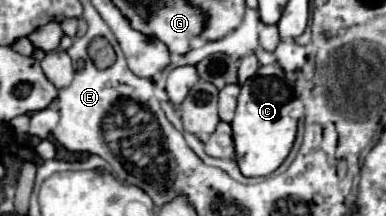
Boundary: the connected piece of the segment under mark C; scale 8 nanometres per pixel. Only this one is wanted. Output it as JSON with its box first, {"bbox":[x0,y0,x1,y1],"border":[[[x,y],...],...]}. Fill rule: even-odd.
{"bbox":[231,64,297,176],"border":[[[277,64],[261,66],[259,72],[241,86],[231,128],[235,162],[239,164],[243,176],[269,176],[289,156],[297,134],[297,118],[291,116],[293,96],[293,86],[287,82],[283,68]]]}

